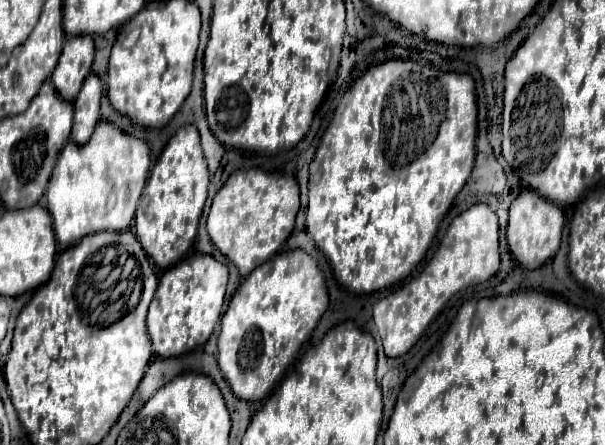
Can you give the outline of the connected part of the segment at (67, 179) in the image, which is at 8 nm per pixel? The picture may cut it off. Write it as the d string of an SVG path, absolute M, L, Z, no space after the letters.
M100 121L96 125L86 145L78 147L70 141L60 153L60 159L54 167L54 173L46 191L46 209L54 221L54 233L56 233L58 245L62 249L68 249L76 245L82 237L92 235L96 231L126 231L132 225L134 211L144 191L150 167L152 167L152 159L150 159L148 145L132 135L122 133L118 127L114 127L108 121Z

